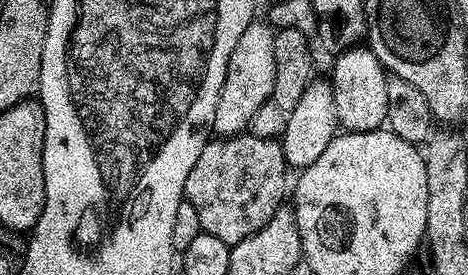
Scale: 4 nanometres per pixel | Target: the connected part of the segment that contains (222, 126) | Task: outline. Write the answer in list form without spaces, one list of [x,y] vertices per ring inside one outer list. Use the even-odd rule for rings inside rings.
[[[256,19],[245,27],[241,39],[237,39],[237,47],[229,55],[229,63],[225,71],[225,83],[221,87],[221,95],[217,99],[214,132],[226,139],[244,132],[243,129],[271,100],[275,68],[273,67],[273,39],[276,30],[266,20]]]

